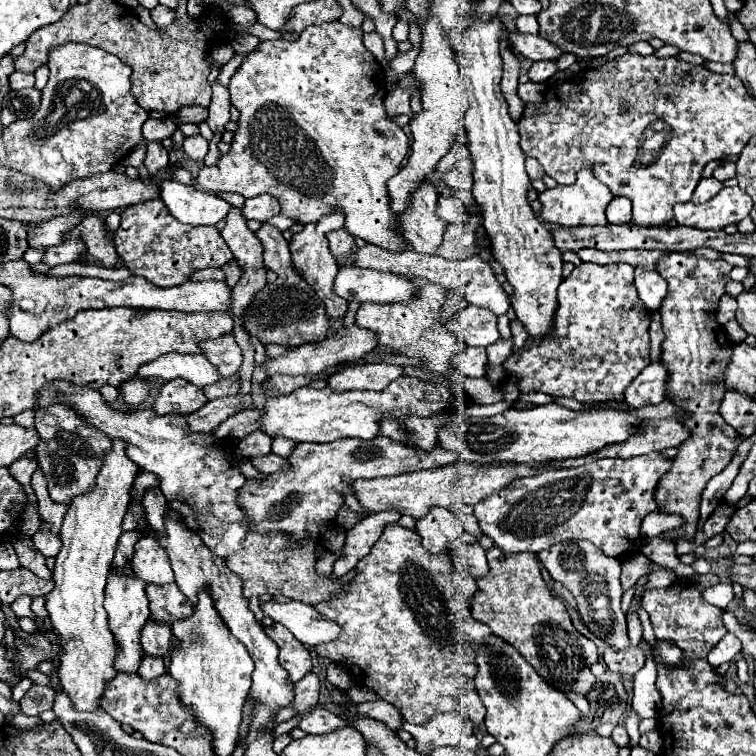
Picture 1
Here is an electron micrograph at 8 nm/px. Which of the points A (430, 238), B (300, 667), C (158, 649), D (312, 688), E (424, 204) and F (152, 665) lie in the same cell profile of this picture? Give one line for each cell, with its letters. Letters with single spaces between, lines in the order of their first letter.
A E
B
C
D
F

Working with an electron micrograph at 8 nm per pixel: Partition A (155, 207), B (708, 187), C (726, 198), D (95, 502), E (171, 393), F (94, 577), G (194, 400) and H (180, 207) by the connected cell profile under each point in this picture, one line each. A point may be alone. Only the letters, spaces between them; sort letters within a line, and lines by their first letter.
A
B
C
D F
E G
H

